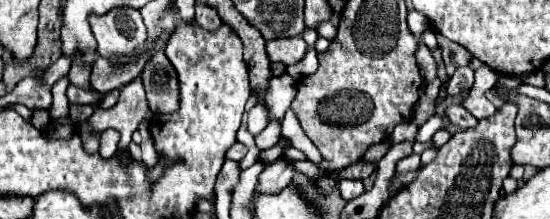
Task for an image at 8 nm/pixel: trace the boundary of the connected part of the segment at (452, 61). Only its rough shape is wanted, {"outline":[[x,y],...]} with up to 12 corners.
{"outline":[[435,29],[431,31],[443,51],[449,79],[459,67],[477,69],[483,63],[465,47],[447,39]]}

